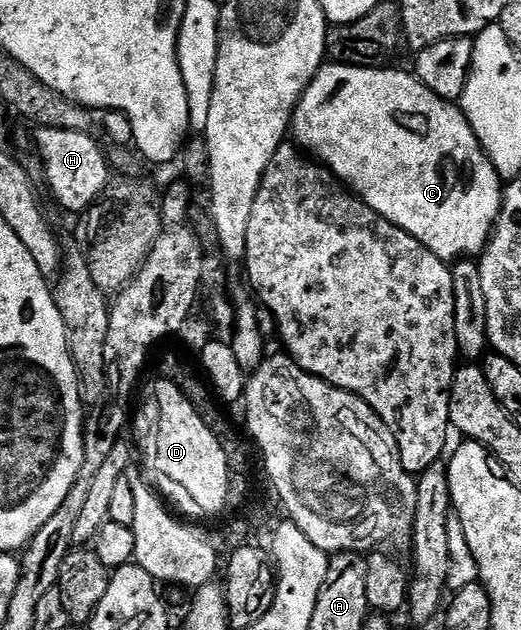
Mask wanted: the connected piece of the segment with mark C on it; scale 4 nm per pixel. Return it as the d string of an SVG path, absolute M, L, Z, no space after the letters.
M336 63L322 65L293 109L293 118L291 120L292 140L306 154L312 155L325 168L332 171L342 185L356 193L380 217L387 219L392 225L397 225L403 231L407 231L415 239L419 239L419 243L423 243L423 247L427 247L427 251L434 253L441 261L453 263L456 257L469 257L472 253L474 255L480 254L485 246L488 245L490 237L493 236L493 226L497 224L497 217L501 214L503 179L495 171L489 156L481 149L479 139L475 135L471 123L465 117L465 112L461 110L460 104L444 101L439 95L435 95L435 91L431 91L412 72L406 71L404 73L401 69L389 68L338 65Z

